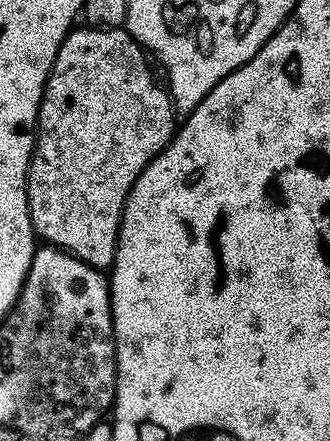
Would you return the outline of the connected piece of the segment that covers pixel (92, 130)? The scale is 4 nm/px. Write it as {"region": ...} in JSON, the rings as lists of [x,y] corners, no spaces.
{"region":[[[75,27],[64,39],[64,43],[60,43],[60,51],[52,63],[52,71],[48,75],[46,86],[42,92],[42,102],[38,108],[38,127],[34,138],[34,153],[30,157],[30,170],[26,172],[26,198],[28,199],[28,211],[30,212],[30,222],[34,228],[34,236],[45,244],[53,245],[55,249],[63,249],[65,253],[70,253],[76,259],[88,263],[93,269],[106,271],[113,266],[118,246],[118,232],[122,226],[122,212],[126,206],[130,189],[136,183],[138,176],[148,167],[150,160],[172,140],[176,132],[174,103],[160,81],[160,86],[158,86],[158,81],[154,78],[150,65],[152,66],[152,61],[146,50],[126,32],[125,28]]]}

